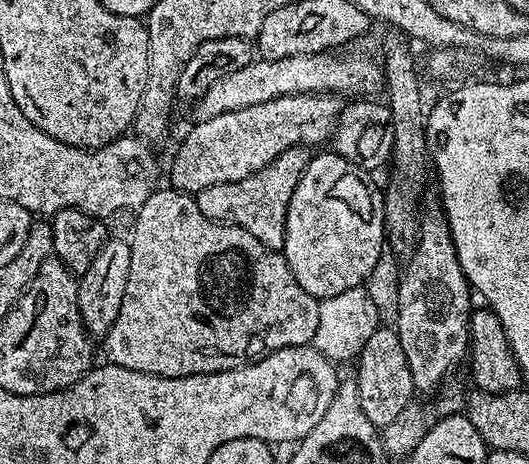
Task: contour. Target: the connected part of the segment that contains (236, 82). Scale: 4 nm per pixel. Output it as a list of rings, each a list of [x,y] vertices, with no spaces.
[[[341,54],[292,56],[278,60],[254,59],[253,63],[243,66],[243,70],[235,70],[235,74],[219,78],[215,86],[206,90],[192,105],[194,117],[197,120],[215,118],[224,112],[243,110],[243,106],[259,106],[263,102],[295,94],[354,92],[354,97],[369,98],[372,97],[372,92],[380,93],[385,88],[385,75],[382,72],[382,65],[377,60],[373,61],[369,56],[337,55]]]

